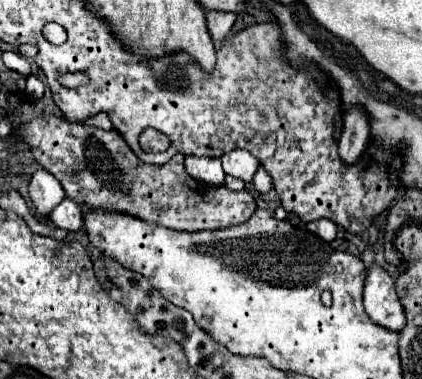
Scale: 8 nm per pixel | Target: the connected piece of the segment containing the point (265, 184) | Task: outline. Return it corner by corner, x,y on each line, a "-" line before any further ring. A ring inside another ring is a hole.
259,168
255,172
253,184
255,184
255,190
257,192
269,192
273,188
273,180
271,180
271,176
269,176
269,172
265,168

